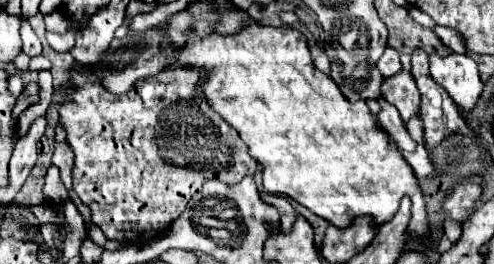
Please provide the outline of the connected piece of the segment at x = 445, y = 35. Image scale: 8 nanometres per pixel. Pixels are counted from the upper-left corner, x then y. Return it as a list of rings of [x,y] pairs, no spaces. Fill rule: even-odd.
[[[440,26],[440,31],[435,31],[435,33],[440,37],[442,43],[447,45],[455,53],[466,53],[465,40],[455,29]]]

